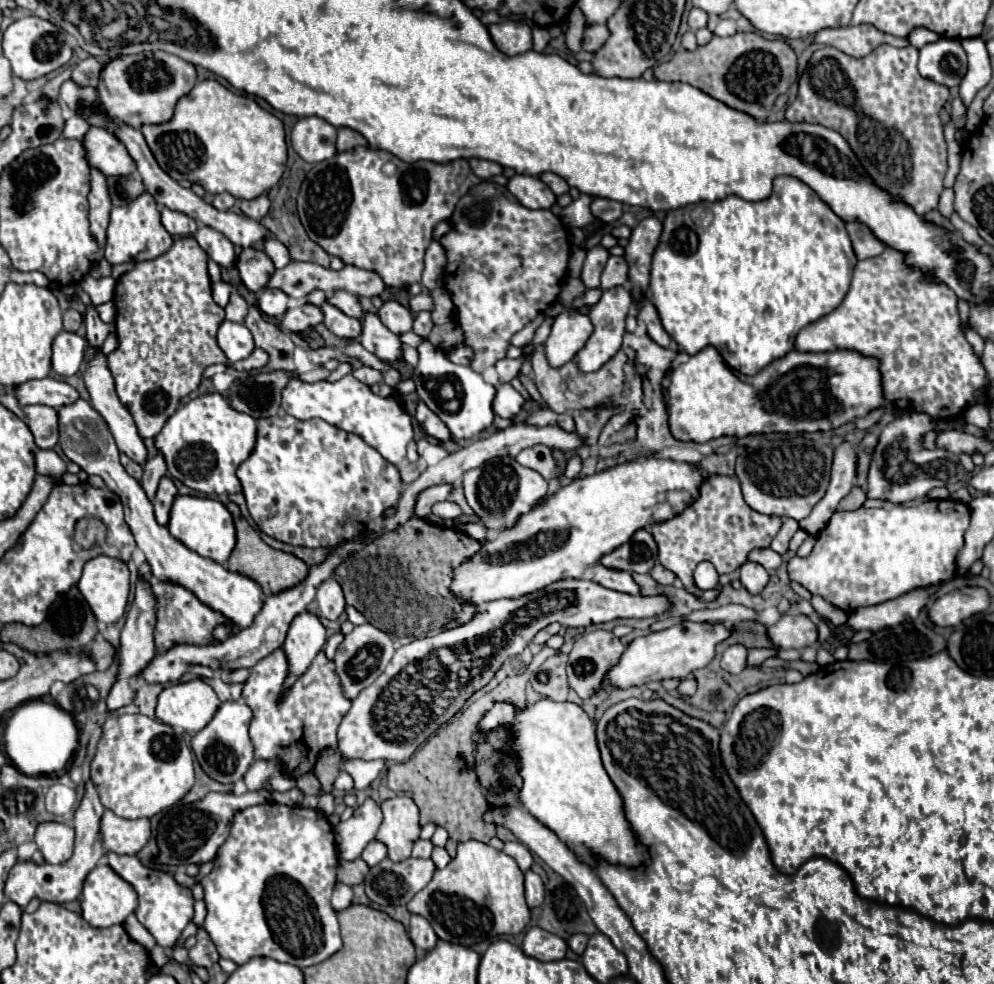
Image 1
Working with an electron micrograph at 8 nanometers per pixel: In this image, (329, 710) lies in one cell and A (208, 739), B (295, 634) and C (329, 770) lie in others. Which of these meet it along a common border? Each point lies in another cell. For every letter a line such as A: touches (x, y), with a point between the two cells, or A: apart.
A: touches (249, 726)
B: touches (288, 667)
C: touches (320, 755)

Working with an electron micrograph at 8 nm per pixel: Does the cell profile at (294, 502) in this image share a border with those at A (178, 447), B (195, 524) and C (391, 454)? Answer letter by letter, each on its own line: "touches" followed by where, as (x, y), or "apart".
A: touches (247, 458)
B: apart
C: touches (345, 431)

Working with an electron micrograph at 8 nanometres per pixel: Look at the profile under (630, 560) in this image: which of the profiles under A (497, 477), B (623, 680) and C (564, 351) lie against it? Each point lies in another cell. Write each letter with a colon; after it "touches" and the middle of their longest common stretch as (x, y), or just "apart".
A: apart
B: apart
C: apart

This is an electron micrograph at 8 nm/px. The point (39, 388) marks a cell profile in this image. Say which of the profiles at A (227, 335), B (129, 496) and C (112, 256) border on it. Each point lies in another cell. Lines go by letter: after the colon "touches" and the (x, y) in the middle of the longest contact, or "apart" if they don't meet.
A: apart
B: touches (69, 403)
C: apart

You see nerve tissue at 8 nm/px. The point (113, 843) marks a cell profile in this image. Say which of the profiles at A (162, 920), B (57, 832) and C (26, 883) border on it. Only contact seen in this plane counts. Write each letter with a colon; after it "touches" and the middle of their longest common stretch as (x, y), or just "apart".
A: touches (120, 854)
B: apart
C: touches (99, 832)

